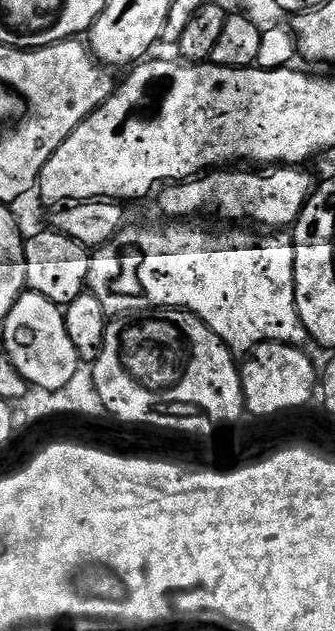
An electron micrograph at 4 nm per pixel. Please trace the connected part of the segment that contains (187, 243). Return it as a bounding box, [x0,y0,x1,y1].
[87,224,309,356]

